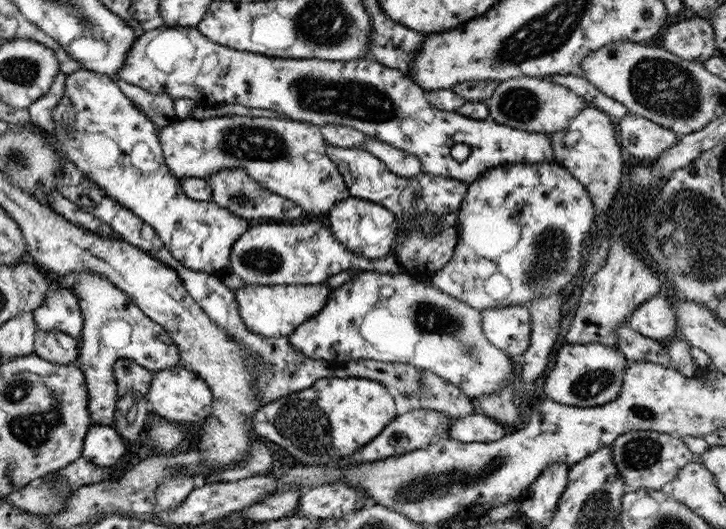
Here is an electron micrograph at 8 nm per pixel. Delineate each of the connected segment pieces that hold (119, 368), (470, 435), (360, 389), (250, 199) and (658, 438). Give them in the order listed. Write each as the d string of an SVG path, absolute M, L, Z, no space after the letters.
M117 358L112 373L118 398L125 396L130 390L136 394L146 395L153 375L153 372L125 358Z
M479 412L455 419L448 430L449 438L457 442L493 442L511 431Z
M318 378L303 390L259 407L250 423L255 434L277 444L297 465L336 464L365 446L395 418L393 398L385 386L367 378Z
M239 167L218 170L218 172L210 174L210 177L207 177L206 181L211 189L210 201L218 207L229 210L231 214L239 218L247 220L266 218L278 222L283 220L294 222L302 211L302 208L294 202L272 193L264 186L261 186L259 181L253 180L245 170Z
M630 430L616 436L608 446L616 473L622 478L628 490L665 489L677 471L695 457L679 437L652 430Z

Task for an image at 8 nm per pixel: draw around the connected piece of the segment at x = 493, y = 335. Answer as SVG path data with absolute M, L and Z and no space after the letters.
M513 305L502 306L501 308L484 308L479 310L482 322L483 334L490 343L493 343L499 350L504 350L510 359L519 359L519 356L530 343L530 314L526 306Z

